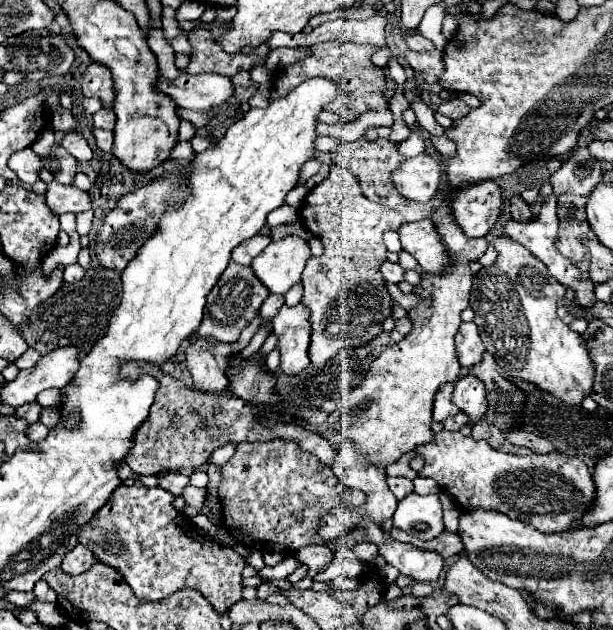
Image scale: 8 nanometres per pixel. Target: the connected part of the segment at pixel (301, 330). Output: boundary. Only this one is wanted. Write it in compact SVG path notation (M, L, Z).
M300 303L296 307L282 307L272 321L274 333L278 337L280 369L286 375L298 375L310 365L308 343L310 343L310 323L308 309Z

